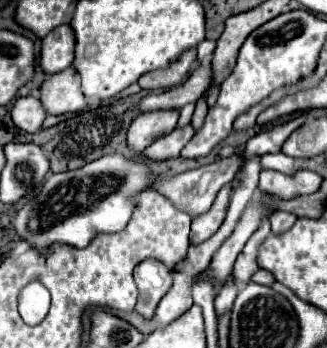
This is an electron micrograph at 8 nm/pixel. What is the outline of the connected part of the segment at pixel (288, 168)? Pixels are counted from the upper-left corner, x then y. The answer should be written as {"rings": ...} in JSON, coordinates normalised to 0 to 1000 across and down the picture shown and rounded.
{"rings":[[[862,437],[850,443],[807,443],[801,448],[801,483],[838,483],[838,489],[856,489],[862,500],[875,506],[893,506],[899,500],[899,460]]]}

